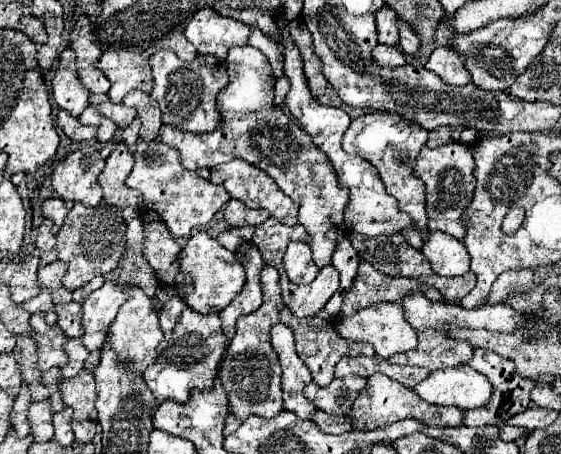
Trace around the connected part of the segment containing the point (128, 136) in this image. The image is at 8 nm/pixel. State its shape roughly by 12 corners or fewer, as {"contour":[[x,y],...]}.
{"contour":[[136,118],[122,130],[122,140],[128,146],[136,144],[142,122]]}

